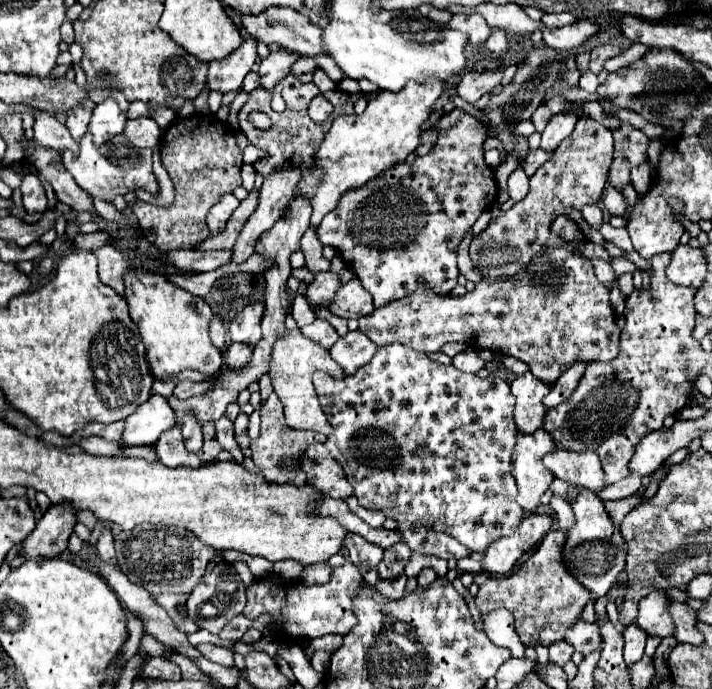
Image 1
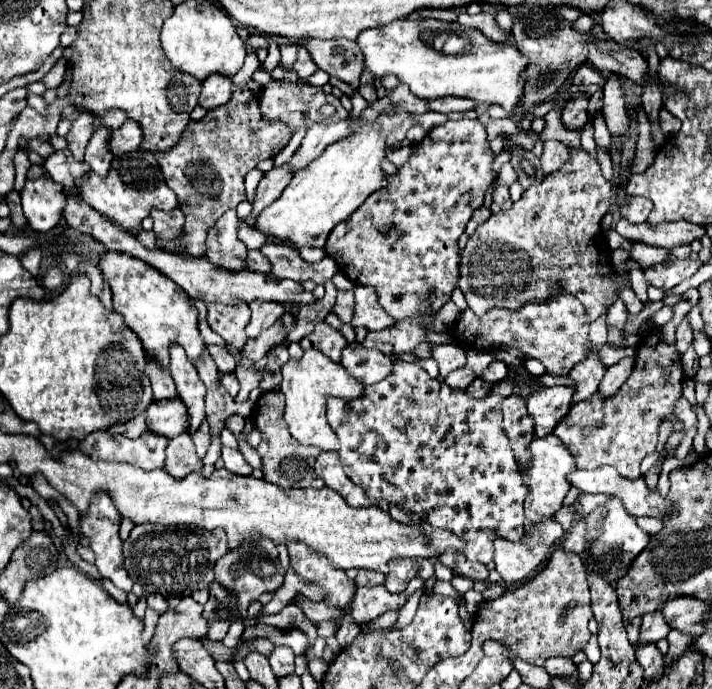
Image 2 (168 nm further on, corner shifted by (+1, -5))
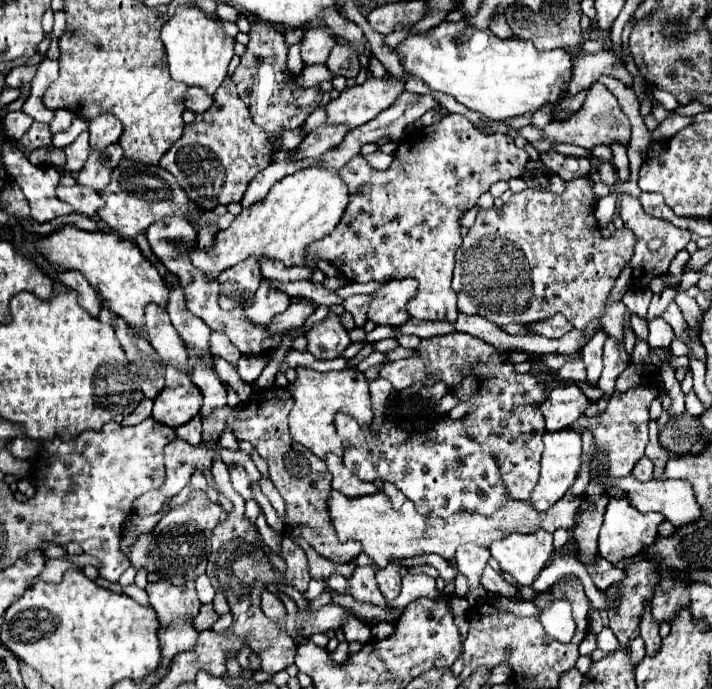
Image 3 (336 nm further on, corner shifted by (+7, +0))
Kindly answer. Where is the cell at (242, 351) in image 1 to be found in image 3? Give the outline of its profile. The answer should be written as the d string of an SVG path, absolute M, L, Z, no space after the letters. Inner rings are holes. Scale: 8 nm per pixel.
M293 302L285 312L273 316L273 320L267 324L269 334L279 334L281 330L291 330L291 328L303 326L307 316L313 314L315 308L317 306L313 306L309 302Z

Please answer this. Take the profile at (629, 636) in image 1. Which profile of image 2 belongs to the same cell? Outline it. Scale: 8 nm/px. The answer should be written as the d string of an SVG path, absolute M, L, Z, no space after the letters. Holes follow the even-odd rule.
M655 611L655 613L647 613L643 617L643 625L641 625L641 635L635 647L639 647L639 643L643 641L661 641L667 637L667 633L671 631L671 627L667 627L663 613Z

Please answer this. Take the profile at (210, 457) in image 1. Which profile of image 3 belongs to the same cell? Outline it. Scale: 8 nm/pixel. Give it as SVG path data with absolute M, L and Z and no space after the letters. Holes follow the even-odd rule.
M195 416L191 418L189 422L185 422L183 426L179 426L177 430L177 436L185 442L189 442L191 446L199 446L201 444L201 418Z

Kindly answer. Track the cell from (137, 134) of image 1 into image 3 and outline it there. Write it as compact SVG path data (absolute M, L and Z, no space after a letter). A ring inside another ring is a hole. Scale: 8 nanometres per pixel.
M99 114L97 118L89 120L89 134L91 148L105 150L109 144L119 142L123 134L123 124L113 114Z

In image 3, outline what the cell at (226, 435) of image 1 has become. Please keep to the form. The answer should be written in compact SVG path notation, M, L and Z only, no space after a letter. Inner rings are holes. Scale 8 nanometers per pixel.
M233 464L233 466L229 466L229 474L231 474L231 484L233 484L233 488L245 498L245 500L249 500L251 498L251 488L249 488L249 476L247 476L247 472L241 468L241 466L237 466L237 464Z

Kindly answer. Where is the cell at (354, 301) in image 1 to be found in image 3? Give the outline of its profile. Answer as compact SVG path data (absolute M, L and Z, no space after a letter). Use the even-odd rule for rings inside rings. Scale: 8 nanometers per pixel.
M413 278L391 280L381 284L379 290L371 294L371 304L367 312L367 320L387 326L401 326L409 320L405 314L405 302L417 294L417 282Z

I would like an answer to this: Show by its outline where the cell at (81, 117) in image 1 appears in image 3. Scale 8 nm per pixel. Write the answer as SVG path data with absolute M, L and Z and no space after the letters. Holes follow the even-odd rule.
M81 132L73 144L69 144L69 146L63 148L63 152L67 156L65 168L69 172L79 172L81 166L85 164L85 158L89 156L89 134Z

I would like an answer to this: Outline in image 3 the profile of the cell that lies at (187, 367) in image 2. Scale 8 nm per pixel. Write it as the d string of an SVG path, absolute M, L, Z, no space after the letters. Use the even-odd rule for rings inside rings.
M147 306L145 320L147 320L147 338L161 356L163 364L187 372L187 352L179 334L173 330L167 310L161 310L161 306Z

